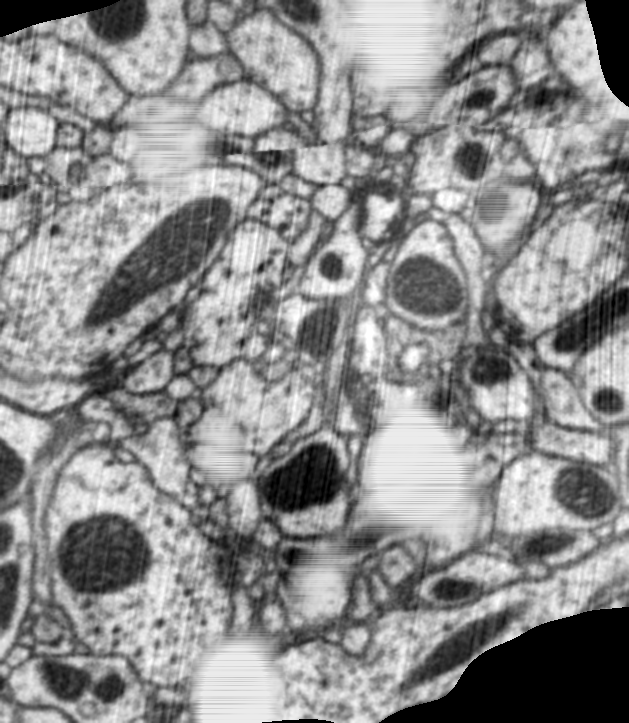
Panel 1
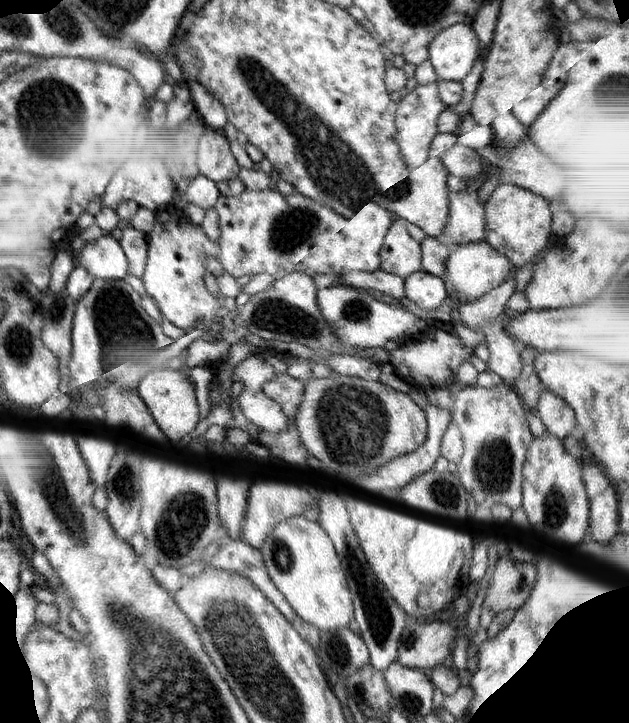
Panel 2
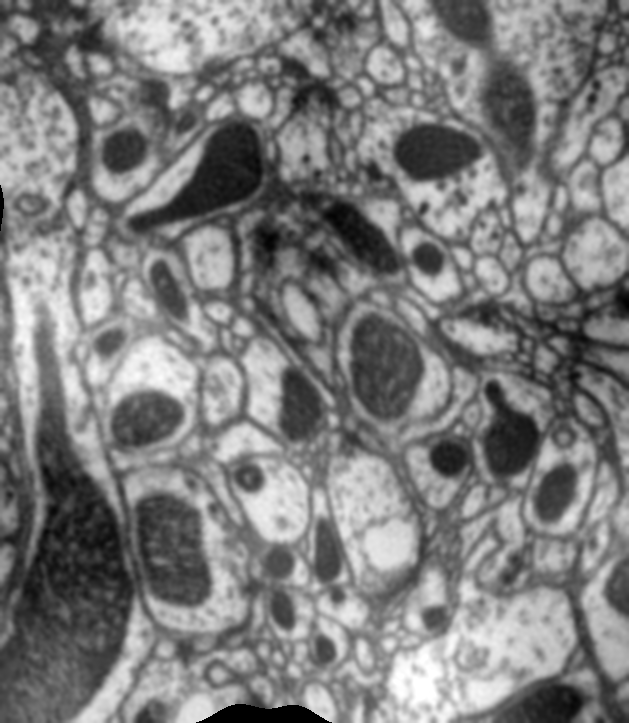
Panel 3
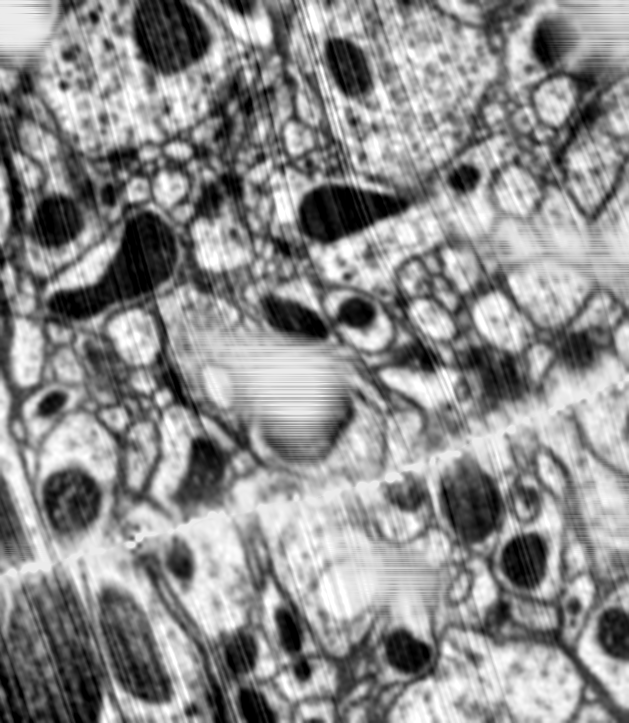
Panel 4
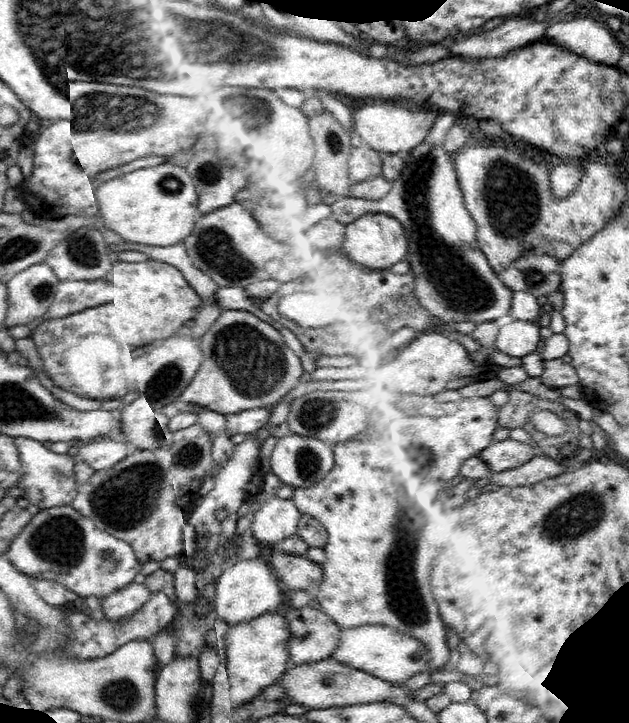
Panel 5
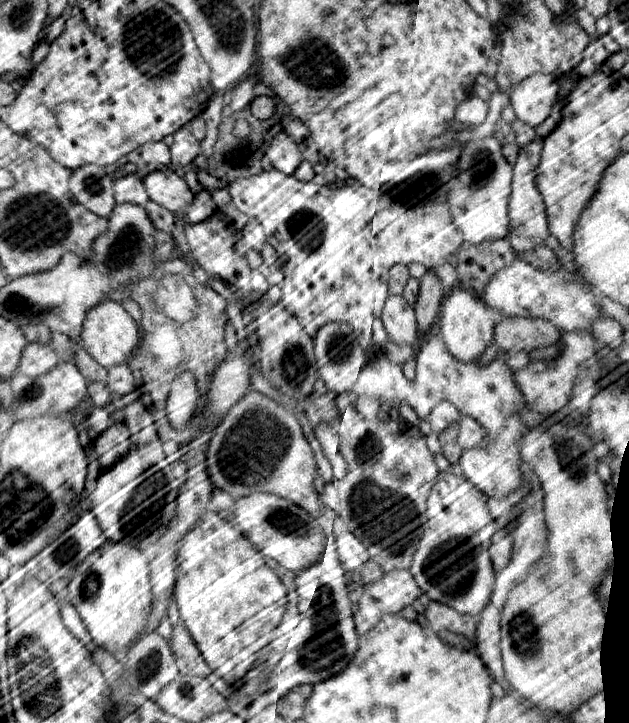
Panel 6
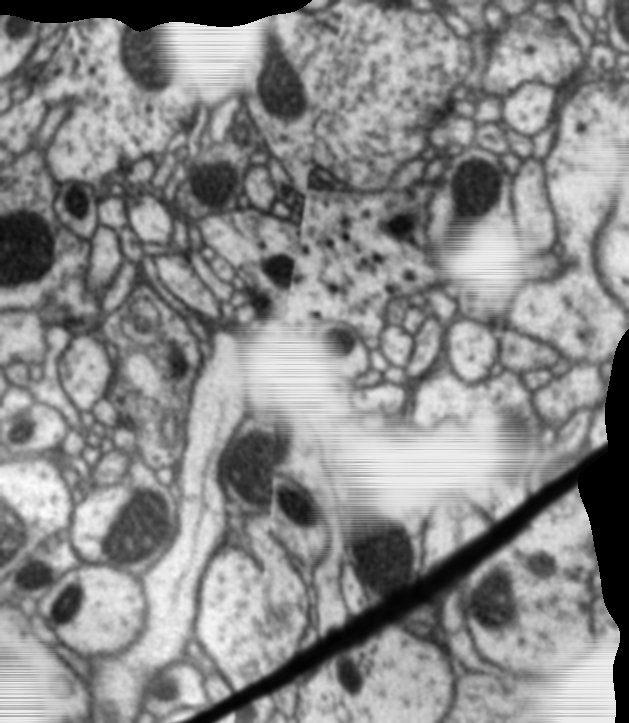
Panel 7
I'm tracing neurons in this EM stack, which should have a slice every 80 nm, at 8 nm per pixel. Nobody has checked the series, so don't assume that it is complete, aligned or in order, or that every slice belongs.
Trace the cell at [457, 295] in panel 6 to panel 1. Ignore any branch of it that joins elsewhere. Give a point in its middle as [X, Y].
[320, 159]

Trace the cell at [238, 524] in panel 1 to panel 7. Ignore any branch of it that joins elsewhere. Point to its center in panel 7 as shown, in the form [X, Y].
[150, 219]

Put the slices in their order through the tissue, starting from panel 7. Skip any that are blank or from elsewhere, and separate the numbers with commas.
7, 6, 5, 4, 3, 2, 1

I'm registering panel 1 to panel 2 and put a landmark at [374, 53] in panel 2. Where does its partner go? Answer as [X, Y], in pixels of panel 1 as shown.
[58, 214]

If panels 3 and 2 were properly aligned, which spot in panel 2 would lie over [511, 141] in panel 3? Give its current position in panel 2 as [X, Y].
[350, 191]

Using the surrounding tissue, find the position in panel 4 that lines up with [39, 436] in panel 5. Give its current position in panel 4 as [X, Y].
[426, 614]

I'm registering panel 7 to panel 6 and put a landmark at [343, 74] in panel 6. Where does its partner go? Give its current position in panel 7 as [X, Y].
[310, 108]

